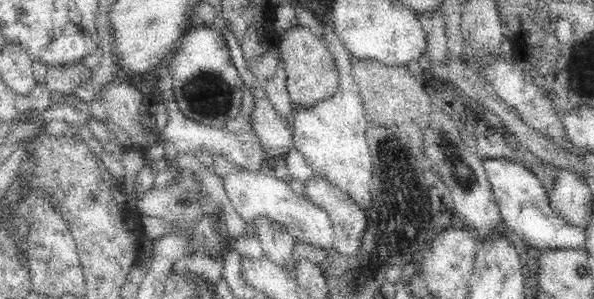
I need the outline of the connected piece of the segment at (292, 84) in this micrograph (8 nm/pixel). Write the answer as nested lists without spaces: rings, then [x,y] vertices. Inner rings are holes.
[[[298,26],[279,36],[278,50],[282,51],[286,59],[288,92],[296,105],[307,109],[332,98],[339,88],[338,66],[324,39],[314,35],[307,26]]]

